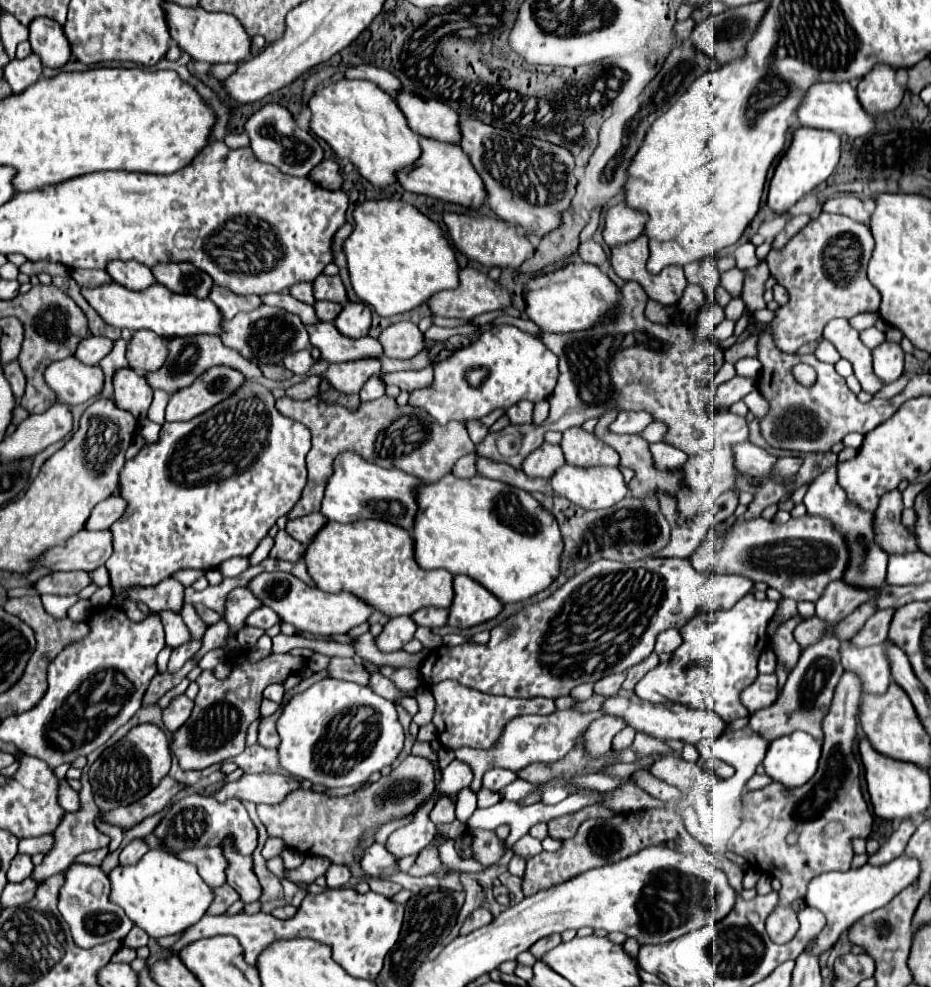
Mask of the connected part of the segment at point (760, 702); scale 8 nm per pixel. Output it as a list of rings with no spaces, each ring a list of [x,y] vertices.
[[[768,674],[768,676],[758,676],[748,688],[742,690],[740,694],[740,702],[746,706],[746,710],[752,714],[760,708],[772,706],[776,702],[776,692],[778,692],[778,684],[776,684],[776,674]]]

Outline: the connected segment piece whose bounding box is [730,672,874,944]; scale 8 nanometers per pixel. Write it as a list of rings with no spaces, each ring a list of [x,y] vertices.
[[[844,672],[844,676],[840,678],[840,682],[834,690],[830,712],[824,718],[824,726],[822,726],[824,728],[824,746],[822,746],[822,762],[818,766],[818,772],[804,786],[798,786],[798,788],[786,788],[780,782],[772,782],[770,786],[760,788],[756,792],[748,792],[744,796],[746,818],[744,818],[742,826],[734,832],[734,836],[730,838],[730,850],[736,852],[738,856],[746,858],[760,872],[764,872],[768,876],[776,876],[782,882],[782,888],[778,892],[780,906],[776,906],[776,910],[766,920],[768,936],[776,944],[790,942],[794,938],[794,934],[798,932],[798,918],[796,918],[794,910],[790,908],[790,902],[796,898],[804,898],[806,884],[816,874],[830,872],[830,870],[848,870],[852,856],[854,856],[852,840],[868,838],[868,834],[872,832],[874,818],[862,796],[860,766],[858,766],[854,750],[852,750],[854,740],[856,740],[858,712],[860,712],[860,682],[856,682],[854,674]]]

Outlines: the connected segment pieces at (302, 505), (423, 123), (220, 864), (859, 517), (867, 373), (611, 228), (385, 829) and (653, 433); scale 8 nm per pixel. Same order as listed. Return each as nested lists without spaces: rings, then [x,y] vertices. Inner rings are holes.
[[[286,396],[276,400],[276,408],[280,414],[304,424],[312,434],[312,450],[306,454],[308,482],[302,490],[302,498],[288,512],[288,520],[320,510],[332,464],[342,452],[354,452],[360,454],[366,462],[378,464],[382,468],[398,468],[426,482],[438,482],[452,470],[456,460],[472,454],[476,448],[468,438],[466,424],[448,422],[448,426],[440,426],[438,422],[432,422],[424,410],[416,410],[412,406],[398,408],[394,398],[388,396],[362,402],[356,412],[350,412],[338,404],[324,404],[318,398],[296,402]]]
[[[402,90],[398,94],[398,106],[416,134],[446,144],[460,144],[462,132],[458,126],[458,114],[444,102],[422,100]]]
[[[190,848],[176,852],[178,858],[184,858],[186,862],[192,862],[198,868],[198,874],[204,878],[204,882],[212,888],[224,884],[228,860],[222,852],[222,848]]]
[[[836,466],[824,470],[808,488],[804,496],[804,506],[808,508],[808,514],[820,516],[824,520],[830,520],[832,526],[838,530],[838,534],[846,542],[848,550],[848,564],[844,570],[842,580],[848,586],[856,586],[862,590],[876,590],[886,582],[886,562],[888,552],[876,542],[876,524],[874,524],[874,512],[862,510],[854,502],[848,500],[848,494],[840,488],[836,482]]]
[[[846,318],[828,322],[828,326],[824,328],[824,338],[830,340],[836,346],[836,350],[840,352],[840,356],[852,364],[854,374],[863,391],[874,395],[884,386],[874,373],[872,350],[862,344],[860,332],[856,328],[852,328]]]
[[[620,202],[606,212],[606,228],[604,240],[608,246],[616,246],[622,242],[630,242],[644,232],[646,214],[630,208],[626,202]]]
[[[394,820],[385,824],[381,828],[379,828],[379,830],[375,833],[374,835],[375,842],[385,844],[386,840],[388,839],[388,836],[392,832],[394,832],[394,830],[397,830],[398,828],[404,826],[406,822],[408,822],[408,820]]]
[[[652,420],[652,422],[642,430],[642,436],[652,444],[652,442],[664,440],[666,430],[668,430],[668,426],[666,426],[662,420]]]

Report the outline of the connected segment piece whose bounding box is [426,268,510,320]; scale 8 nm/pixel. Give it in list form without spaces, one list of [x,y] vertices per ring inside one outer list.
[[[460,268],[460,284],[456,290],[442,290],[428,298],[428,306],[434,316],[466,318],[472,320],[478,314],[492,312],[510,304],[510,296],[494,280],[474,268]]]

